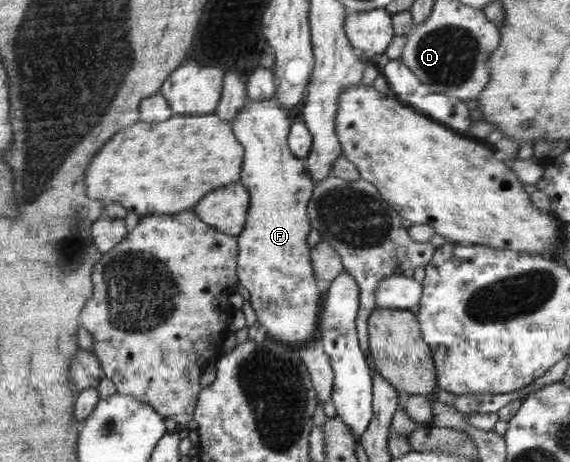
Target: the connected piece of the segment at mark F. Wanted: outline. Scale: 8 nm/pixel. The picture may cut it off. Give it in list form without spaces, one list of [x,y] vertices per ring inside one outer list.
[[[273,98],[265,101],[245,101],[239,114],[233,118],[234,134],[245,148],[245,164],[242,165],[241,183],[250,191],[250,210],[246,226],[239,233],[238,275],[239,282],[249,290],[250,303],[258,321],[267,329],[268,339],[303,346],[318,336],[319,316],[324,294],[319,289],[317,275],[311,263],[309,234],[312,231],[308,204],[316,185],[304,160],[290,150],[289,134],[292,122]]]

